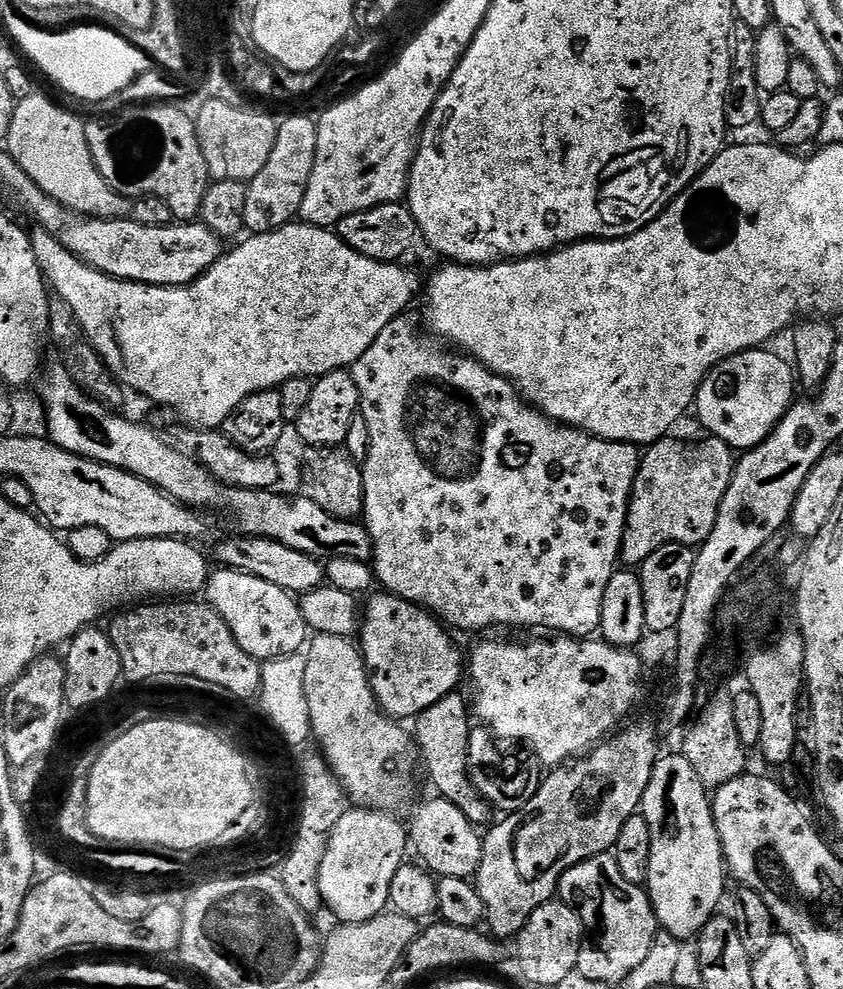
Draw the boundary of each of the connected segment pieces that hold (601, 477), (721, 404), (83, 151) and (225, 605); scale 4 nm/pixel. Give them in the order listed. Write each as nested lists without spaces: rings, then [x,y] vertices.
[[[402,315],[390,322],[390,326],[378,334],[374,346],[370,346],[370,350],[366,350],[366,354],[362,354],[350,369],[360,395],[359,415],[366,418],[366,426],[370,430],[368,457],[362,461],[362,523],[372,539],[370,564],[379,587],[385,593],[393,593],[412,604],[423,606],[452,630],[461,628],[464,632],[484,632],[487,628],[549,628],[552,634],[595,637],[600,630],[602,596],[606,594],[606,586],[620,564],[622,534],[634,478],[640,469],[641,449],[634,444],[603,440],[581,432],[579,428],[556,423],[532,407],[507,378],[492,372],[471,356],[441,346],[431,335],[423,336],[419,326],[408,319],[407,315]]]
[[[752,348],[726,358],[709,372],[696,395],[694,416],[696,412],[707,435],[726,442],[734,450],[756,448],[780,425],[797,399],[795,367],[778,353],[764,351],[768,350]]]
[[[25,95],[17,103],[6,141],[8,151],[22,166],[24,173],[47,196],[73,212],[95,214],[100,218],[127,217],[132,211],[133,201],[118,195],[97,170],[84,133],[85,121],[44,96],[32,95]]]
[[[220,566],[209,575],[207,592],[206,602],[224,619],[226,626],[230,626],[234,638],[238,638],[238,646],[255,660],[282,659],[299,653],[309,643],[310,629],[299,599],[282,590],[282,586],[274,586],[274,582]]]

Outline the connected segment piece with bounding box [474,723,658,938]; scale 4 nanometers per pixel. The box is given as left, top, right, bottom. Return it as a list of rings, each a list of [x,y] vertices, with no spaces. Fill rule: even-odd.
[[[631,724],[621,727],[583,758],[549,771],[533,800],[527,801],[519,812],[505,815],[501,824],[493,823],[487,829],[488,836],[486,832],[483,837],[482,862],[474,883],[484,903],[486,924],[493,928],[488,927],[497,937],[512,938],[520,933],[530,914],[557,895],[566,870],[583,860],[611,853],[618,842],[618,834],[622,834],[622,826],[626,826],[631,816],[637,815],[644,802],[646,786],[650,786],[658,751],[655,730],[648,724]]]

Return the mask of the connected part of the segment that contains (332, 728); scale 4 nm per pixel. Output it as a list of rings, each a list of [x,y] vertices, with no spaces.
[[[321,632],[311,637],[306,648],[305,692],[309,703],[310,722],[314,740],[320,743],[322,753],[332,772],[340,780],[340,785],[348,794],[353,805],[361,808],[375,808],[382,812],[399,813],[399,808],[412,796],[412,787],[416,784],[418,756],[414,751],[414,740],[403,728],[403,723],[383,711],[372,692],[369,672],[364,664],[364,656],[347,636],[335,636]]]

